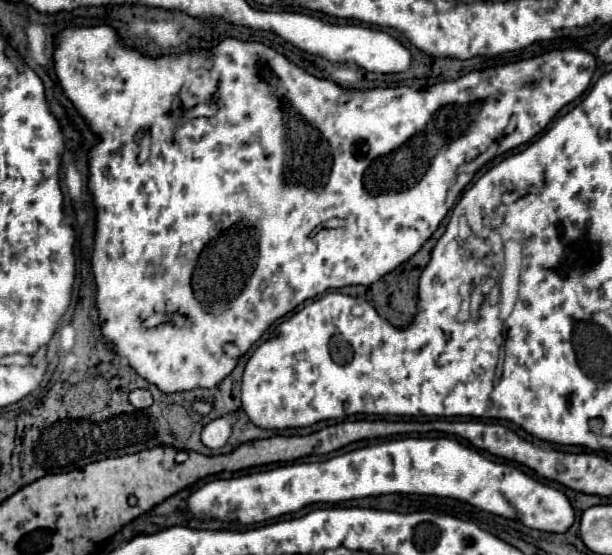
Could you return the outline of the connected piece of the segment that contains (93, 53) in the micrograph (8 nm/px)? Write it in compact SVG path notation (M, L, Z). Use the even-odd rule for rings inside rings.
M80 26L80 28L66 28L58 36L58 46L54 52L56 62L56 74L64 88L64 94L72 100L78 112L88 120L94 134L100 136L100 142L90 152L90 192L96 206L96 236L94 236L94 254L92 254L92 270L96 278L96 302L100 310L100 324L102 324L102 336L114 344L114 348L120 352L120 356L128 358L130 366L144 378L150 374L146 372L158 372L152 374L148 382L154 382L162 392L182 392L192 388L214 388L218 386L236 366L240 354L248 352L248 348L268 330L268 326L292 312L298 304L304 300L310 300L328 288L342 288L350 284L372 284L378 282L384 274L392 272L396 266L406 262L410 256L414 256L420 246L436 232L438 224L444 220L448 210L456 204L460 192L464 186L472 180L472 172L462 172L460 166L466 162L476 160L480 154L484 154L494 140L498 140L496 154L508 152L510 148L524 144L532 140L538 132L542 132L548 122L572 100L582 96L586 88L590 86L596 60L590 52L584 50L554 50L546 52L542 56L520 60L514 64L504 64L494 68L490 74L484 72L470 72L458 80L440 82L430 86L428 90L414 92L412 88L380 88L380 90L344 90L338 84L330 80L320 80L304 72L302 68L294 66L288 58L278 54L276 50L260 44L260 42L240 42L236 38L228 38L220 42L214 48L214 62L212 70L206 68L190 68L188 54L180 56L160 56L160 58L148 58L140 52L122 46L122 40L118 38L116 30L110 26ZM212 94L218 94L218 106L220 110L206 118L194 118L194 120L178 120L176 108L170 104L170 96L180 96L184 108L192 108L200 102L206 102ZM514 118L514 130L506 136L502 136L504 128ZM144 132L150 136L150 158L144 164L138 164L138 152L140 144L136 142L136 134ZM330 218L344 218L348 224L342 228L324 228L312 234L312 230L330 220ZM152 312L184 312L190 320L186 328L176 328L170 322L164 322L156 328L144 328L142 320L148 318ZM136 338L134 348L132 340ZM184 356L182 366L178 366L180 358Z

